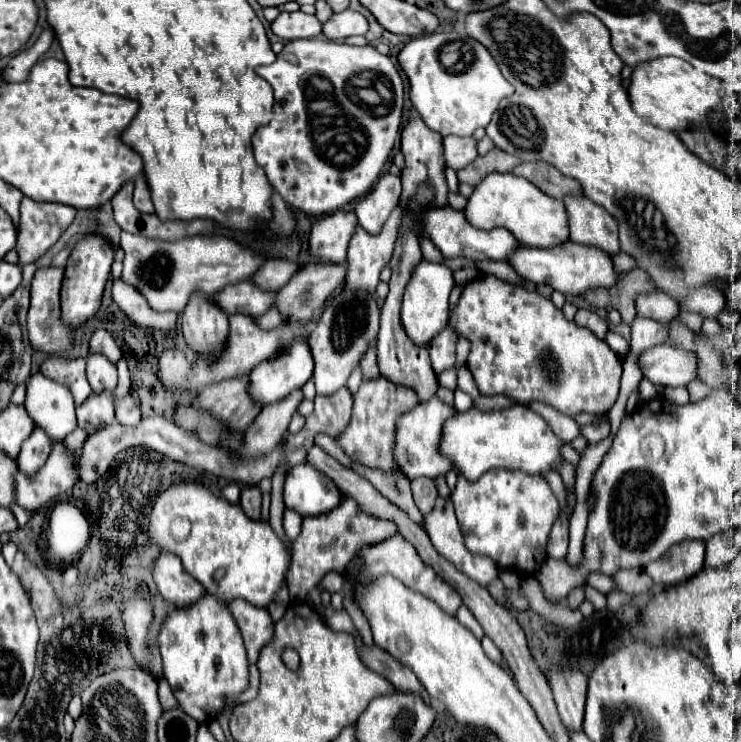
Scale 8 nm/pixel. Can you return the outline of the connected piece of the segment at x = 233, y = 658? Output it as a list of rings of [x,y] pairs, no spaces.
[[[202,595],[190,607],[174,607],[160,625],[158,649],[174,697],[198,723],[206,723],[220,713],[232,697],[248,687],[248,655],[242,633],[230,615],[228,603],[216,595]]]

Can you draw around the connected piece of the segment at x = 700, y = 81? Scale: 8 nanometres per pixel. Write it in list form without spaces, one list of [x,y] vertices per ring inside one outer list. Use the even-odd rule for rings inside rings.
[[[658,57],[654,61],[638,63],[638,67],[632,67],[628,95],[634,111],[640,117],[648,117],[654,125],[666,131],[682,131],[696,125],[712,129],[706,121],[706,113],[720,107],[724,89],[720,81],[710,79],[706,73],[700,73],[684,59]]]

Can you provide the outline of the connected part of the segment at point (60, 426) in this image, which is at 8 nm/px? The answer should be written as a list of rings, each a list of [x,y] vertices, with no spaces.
[[[34,373],[26,383],[26,411],[50,439],[64,439],[78,427],[74,397],[66,387]]]

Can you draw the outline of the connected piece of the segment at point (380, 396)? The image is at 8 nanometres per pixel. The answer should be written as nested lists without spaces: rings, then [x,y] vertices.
[[[386,377],[376,379],[376,381],[364,379],[358,393],[354,395],[352,419],[346,425],[346,429],[336,435],[336,443],[352,461],[360,461],[370,469],[382,469],[386,473],[402,473],[398,471],[398,467],[394,467],[394,455],[392,455],[394,423],[398,421],[398,417],[414,409],[418,403],[420,399],[416,391],[410,387],[390,383],[390,379]]]

